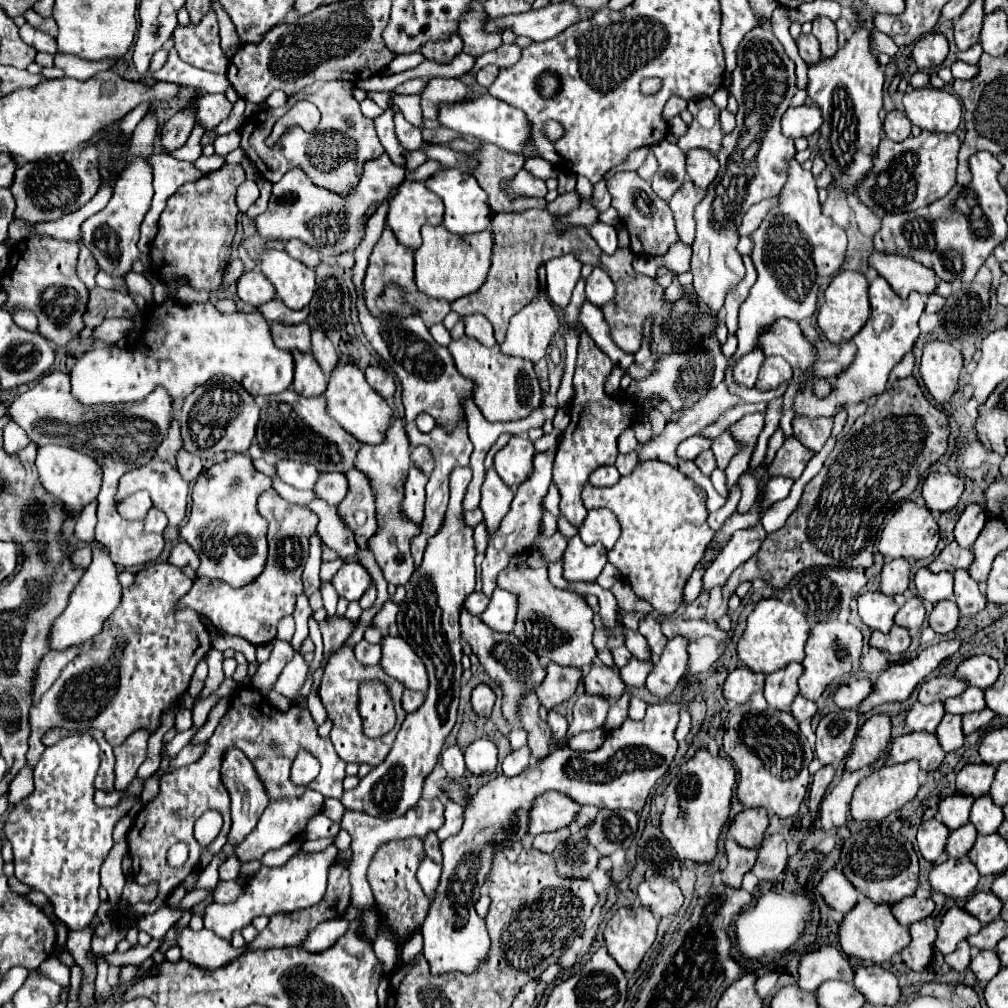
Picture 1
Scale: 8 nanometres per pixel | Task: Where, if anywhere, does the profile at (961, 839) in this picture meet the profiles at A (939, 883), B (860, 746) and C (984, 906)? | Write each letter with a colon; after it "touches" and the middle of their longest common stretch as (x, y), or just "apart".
A: touches (958, 857)
B: apart
C: apart

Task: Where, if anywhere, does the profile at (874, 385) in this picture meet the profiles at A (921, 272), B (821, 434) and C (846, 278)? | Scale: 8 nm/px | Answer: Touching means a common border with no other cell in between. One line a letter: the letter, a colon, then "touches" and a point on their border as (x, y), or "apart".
A: touches (897, 293)
B: touches (813, 418)
C: touches (869, 313)

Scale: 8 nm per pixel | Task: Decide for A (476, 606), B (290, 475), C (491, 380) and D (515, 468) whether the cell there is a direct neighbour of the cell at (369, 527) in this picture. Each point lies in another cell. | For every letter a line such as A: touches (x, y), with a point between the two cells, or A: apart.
A: apart
B: apart
C: apart
D: apart

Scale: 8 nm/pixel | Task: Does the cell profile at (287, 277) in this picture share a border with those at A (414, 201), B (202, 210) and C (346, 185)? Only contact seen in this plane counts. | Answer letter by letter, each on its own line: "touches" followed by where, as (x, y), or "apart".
A: apart
B: apart
C: apart

